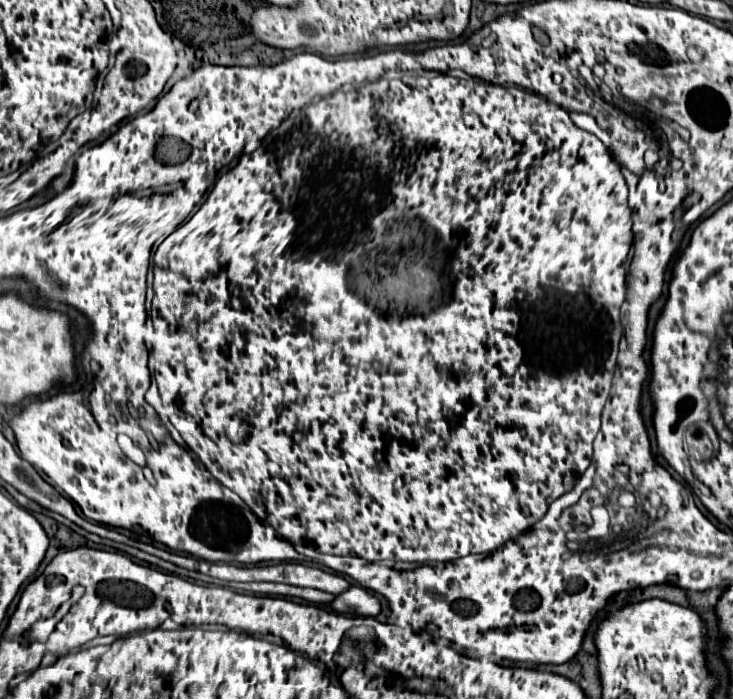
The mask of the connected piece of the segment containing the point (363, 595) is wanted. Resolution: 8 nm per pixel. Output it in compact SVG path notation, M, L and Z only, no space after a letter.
M352 586L344 594L338 594L332 602L332 608L340 614L352 614L352 616L378 616L380 602L362 586Z

